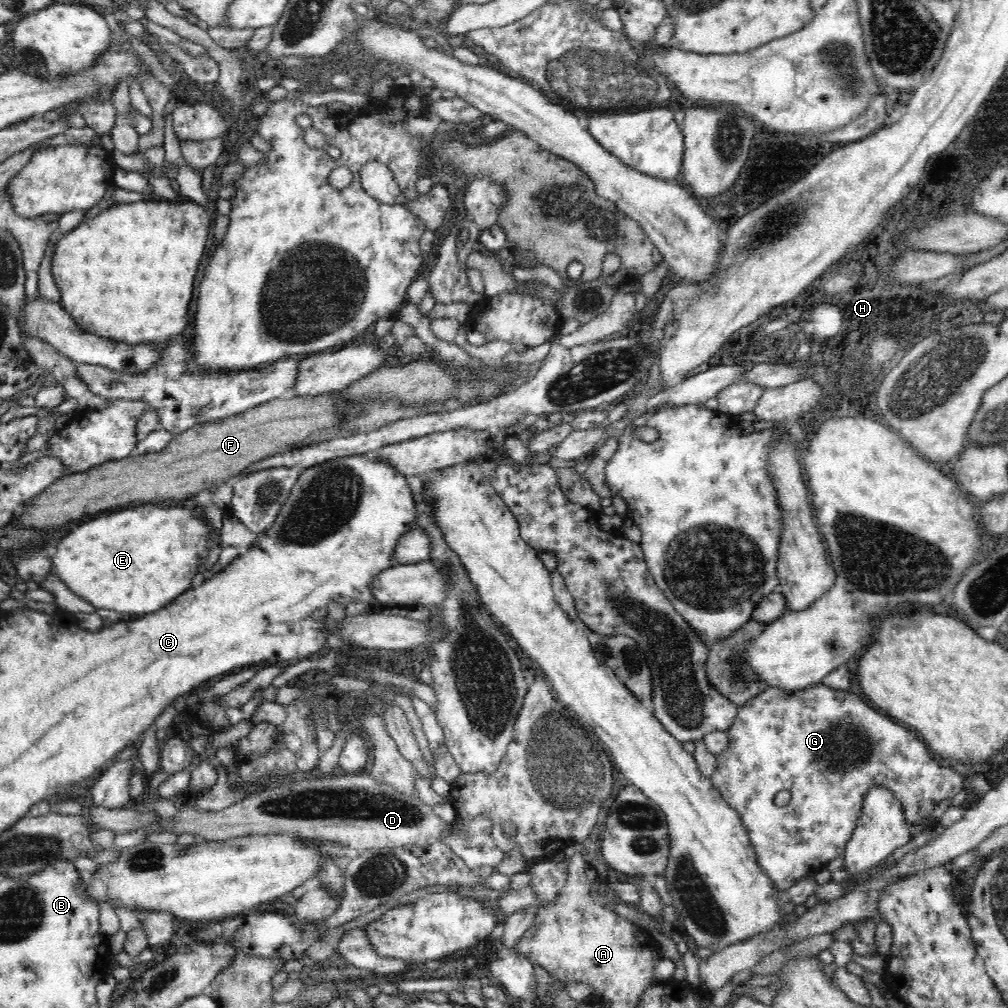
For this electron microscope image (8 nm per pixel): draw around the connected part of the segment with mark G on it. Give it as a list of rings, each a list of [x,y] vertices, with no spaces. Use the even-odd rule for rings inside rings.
[[[822,682],[799,691],[788,692],[783,697],[774,696],[772,692],[776,692],[776,690],[768,687],[764,692],[760,692],[760,694],[757,694],[738,708],[737,717],[727,730],[729,735],[728,748],[716,755],[717,768],[710,776],[710,779],[714,788],[724,797],[724,800],[740,815],[742,824],[746,827],[750,842],[756,851],[757,862],[763,873],[773,880],[776,888],[786,890],[799,878],[813,878],[817,872],[820,872],[820,869],[824,868],[824,866],[826,867],[830,860],[842,856],[848,840],[850,840],[854,830],[856,830],[863,807],[864,794],[869,791],[871,786],[884,785],[884,787],[888,787],[892,791],[895,800],[900,800],[900,804],[904,807],[904,817],[906,817],[906,821],[908,821],[910,826],[920,823],[925,816],[932,814],[936,804],[940,804],[944,798],[954,798],[962,790],[962,782],[964,782],[962,776],[956,770],[952,770],[948,766],[942,766],[940,759],[930,752],[927,744],[922,742],[918,734],[915,734],[910,728],[898,726],[892,720],[884,718],[882,714],[874,712],[868,704],[864,704],[860,700],[860,696],[856,696],[852,692],[844,692],[844,690],[832,690],[830,686]],[[780,790],[789,790],[791,793],[791,799],[784,808],[778,808],[774,803],[774,796]]]

